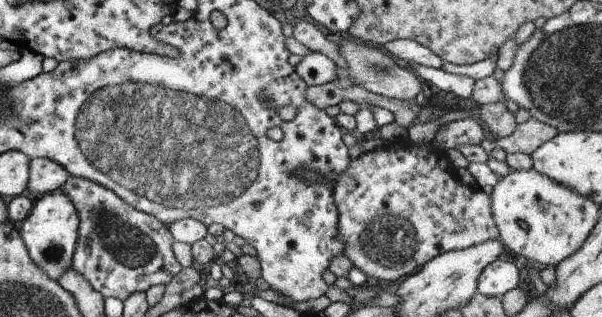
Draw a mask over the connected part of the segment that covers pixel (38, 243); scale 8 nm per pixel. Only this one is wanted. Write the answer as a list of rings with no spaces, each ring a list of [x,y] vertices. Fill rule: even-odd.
[[[62,189],[46,193],[30,210],[29,216],[20,223],[20,237],[28,249],[32,261],[50,277],[60,279],[72,265],[78,239],[80,219],[74,203],[62,193]]]

